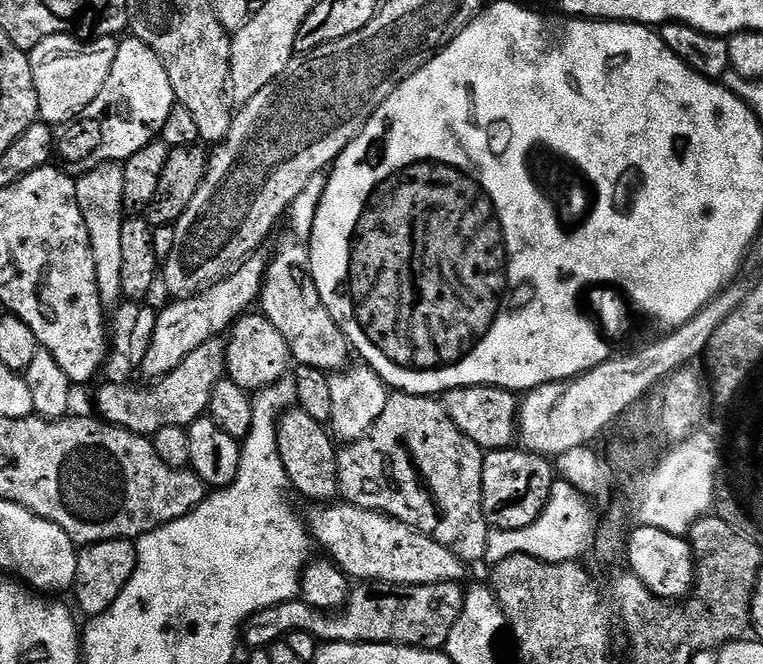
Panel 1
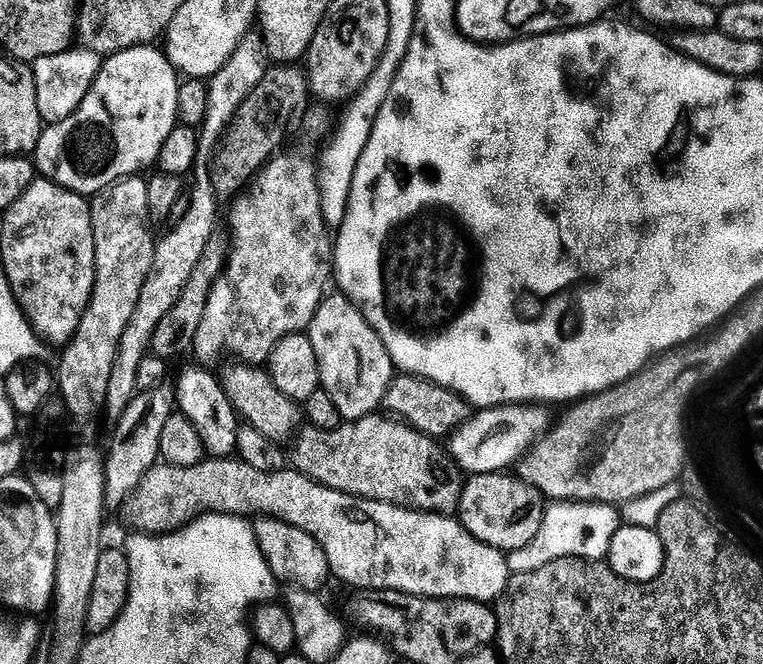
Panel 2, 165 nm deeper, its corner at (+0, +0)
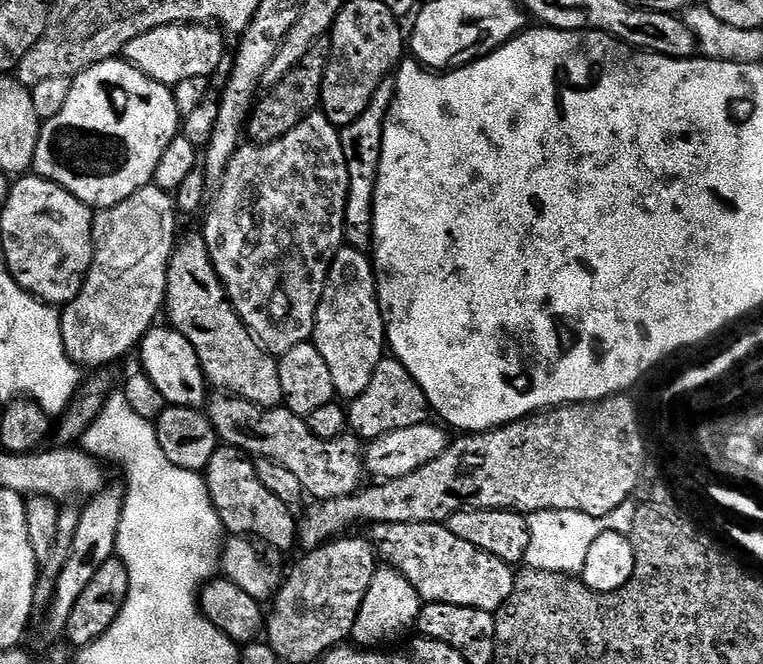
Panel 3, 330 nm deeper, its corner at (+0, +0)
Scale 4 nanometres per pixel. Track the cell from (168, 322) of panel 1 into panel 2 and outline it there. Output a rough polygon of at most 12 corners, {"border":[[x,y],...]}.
{"border":[[176,389],[140,390],[106,448],[107,491],[127,498],[160,457]]}

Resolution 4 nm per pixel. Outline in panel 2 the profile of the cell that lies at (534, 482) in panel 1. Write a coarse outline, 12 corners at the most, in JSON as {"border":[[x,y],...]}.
{"border":[[469,475],[458,519],[478,542],[517,554],[546,497],[519,475]]}

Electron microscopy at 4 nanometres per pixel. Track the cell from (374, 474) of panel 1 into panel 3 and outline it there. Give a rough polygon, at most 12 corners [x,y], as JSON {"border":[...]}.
{"border":[[220,394],[227,447],[281,464],[317,501],[360,484],[355,435],[323,440],[286,406]]}

